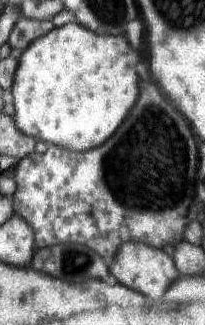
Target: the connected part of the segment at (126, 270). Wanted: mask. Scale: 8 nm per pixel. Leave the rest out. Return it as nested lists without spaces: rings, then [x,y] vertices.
[[[127,241],[121,247],[122,249],[113,259],[114,265],[110,267],[110,271],[118,279],[118,283],[122,283],[130,289],[136,289],[152,299],[160,299],[164,295],[164,291],[168,289],[168,285],[178,279],[178,271],[163,248],[153,248],[145,243],[133,241]]]

